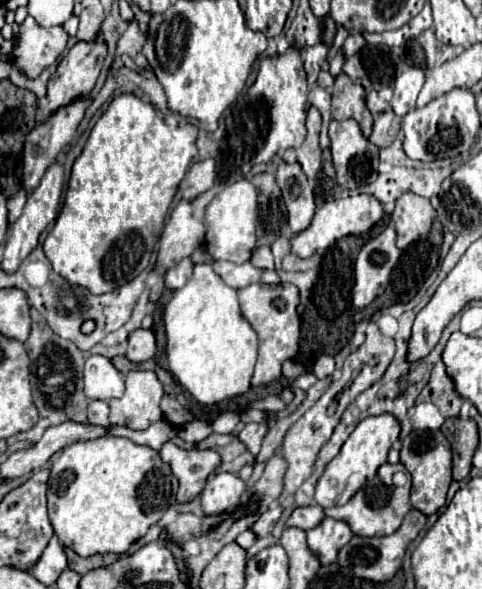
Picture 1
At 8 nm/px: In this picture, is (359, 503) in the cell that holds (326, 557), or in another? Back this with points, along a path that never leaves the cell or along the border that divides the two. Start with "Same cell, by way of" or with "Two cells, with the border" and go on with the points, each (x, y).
Two cells, with the border (325, 517), (330, 517), (334, 520), (342, 520), (342, 522), (345, 522), (346, 524), (348, 524), (348, 526), (350, 526), (352, 532), (355, 535)

